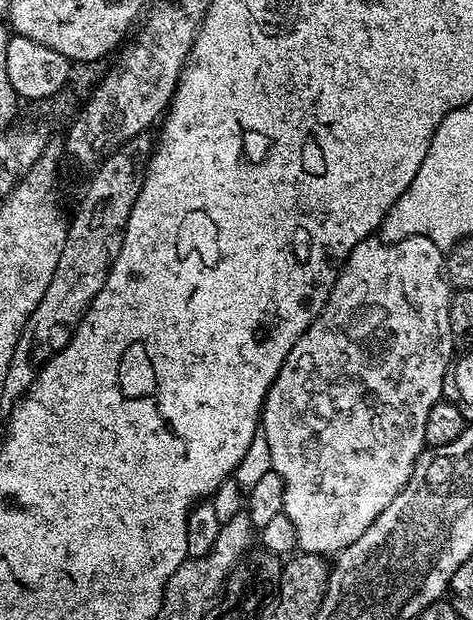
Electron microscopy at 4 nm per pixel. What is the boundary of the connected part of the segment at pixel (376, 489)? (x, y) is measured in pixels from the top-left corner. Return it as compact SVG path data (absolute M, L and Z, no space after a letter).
M414 236L392 244L382 238L365 239L347 255L347 261L339 270L339 277L335 279L335 285L321 314L317 314L305 334L297 338L293 350L289 350L277 378L269 386L267 397L263 399L261 435L265 442L269 442L271 471L283 479L283 512L293 522L293 530L297 530L299 552L308 552L324 558L331 558L343 552L353 542L357 542L357 538L361 538L361 534L365 534L369 526L373 526L377 514L381 514L381 510L385 510L385 506L389 506L389 502L393 502L393 498L397 498L399 491L409 482L415 463L427 447L425 426L429 422L429 410L433 410L435 403L443 399L445 374L456 355L457 341L453 326L449 322L452 295L453 289L445 275L444 249L429 242L429 238Z

